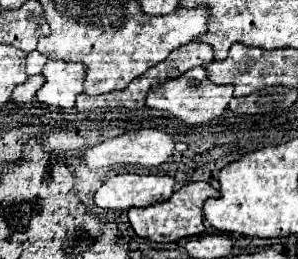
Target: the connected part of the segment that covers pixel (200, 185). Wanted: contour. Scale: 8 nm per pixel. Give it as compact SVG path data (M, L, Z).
M190 182L190 184L182 186L178 192L174 192L170 196L170 200L166 200L166 202L158 202L156 206L128 210L130 226L134 228L134 232L138 236L154 240L154 242L174 242L174 240L180 240L186 236L202 234L204 232L202 204L212 196L218 198L218 190L214 190L208 182Z

